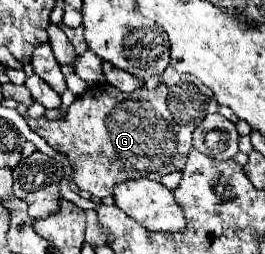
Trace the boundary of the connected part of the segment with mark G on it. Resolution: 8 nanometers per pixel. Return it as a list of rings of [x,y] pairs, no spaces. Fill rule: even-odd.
[[[172,69],[172,81],[160,83],[154,91],[146,91],[144,87],[132,93],[118,91],[112,85],[100,85],[90,87],[86,93],[76,97],[76,101],[68,107],[68,113],[64,119],[32,119],[28,115],[28,107],[18,103],[18,113],[26,119],[30,129],[38,133],[42,139],[48,141],[56,151],[64,153],[72,165],[76,167],[74,183],[80,191],[88,191],[94,197],[112,197],[114,187],[128,179],[162,179],[166,173],[182,171],[186,163],[186,155],[192,149],[192,133],[194,127],[206,117],[206,107],[218,107],[212,91],[208,87],[202,87],[198,79],[192,75],[186,77]]]

